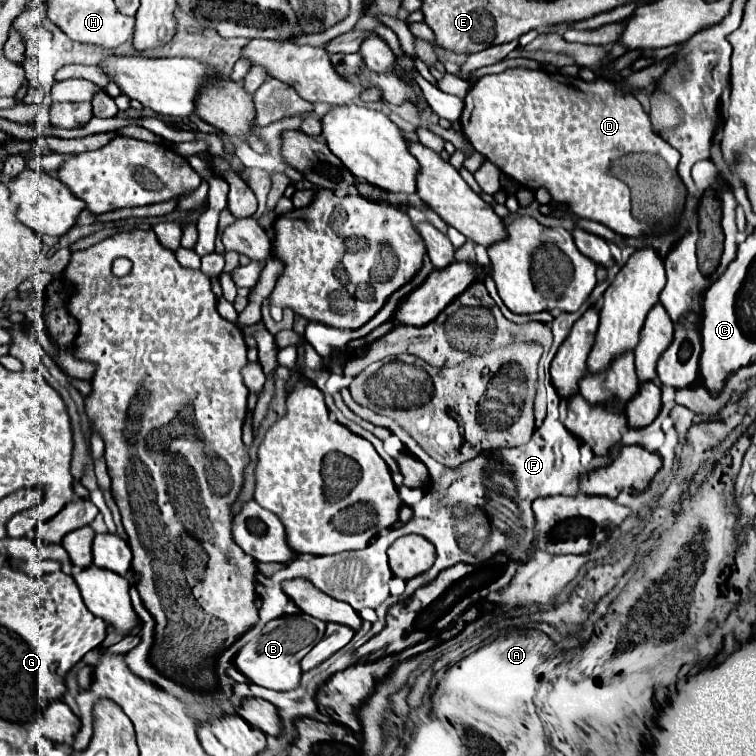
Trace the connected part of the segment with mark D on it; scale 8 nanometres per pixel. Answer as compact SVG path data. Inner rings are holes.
M521 67L507 69L497 75L485 75L473 83L465 97L461 129L475 151L479 151L485 159L497 165L507 177L515 179L519 185L531 191L545 187L549 189L553 201L567 203L575 215L599 221L625 237L637 237L641 233L651 233L653 229L633 217L629 187L613 175L613 163L633 151L663 157L671 171L675 171L679 163L679 151L653 131L651 119L643 111L641 103L633 95L623 95L619 87L607 79L587 83L579 77L529 71Z

